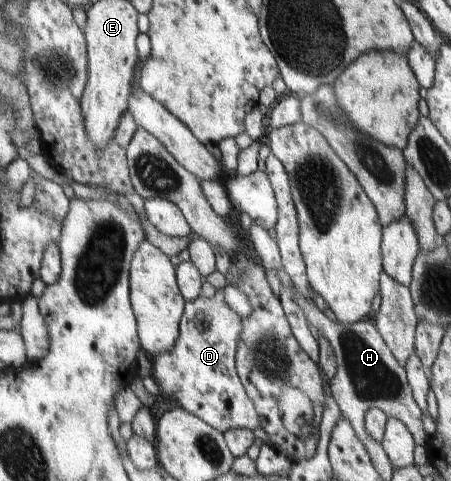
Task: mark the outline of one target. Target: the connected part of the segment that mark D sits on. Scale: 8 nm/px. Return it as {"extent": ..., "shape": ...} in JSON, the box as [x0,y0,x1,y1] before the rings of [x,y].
{"extent":[149,288,263,433],"shape":[[[220,288],[213,298],[188,301],[180,322],[180,335],[173,348],[149,356],[151,375],[160,392],[173,396],[187,412],[200,416],[222,433],[232,429],[263,428],[261,415],[236,369],[242,320],[225,300],[224,289]]]}

